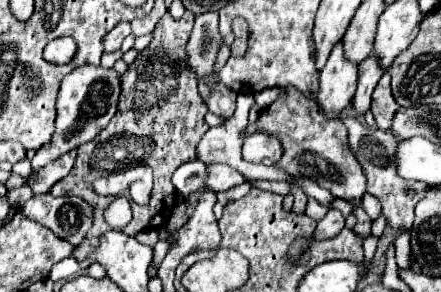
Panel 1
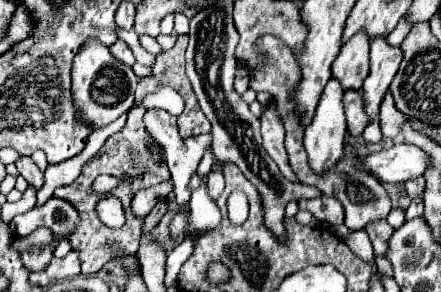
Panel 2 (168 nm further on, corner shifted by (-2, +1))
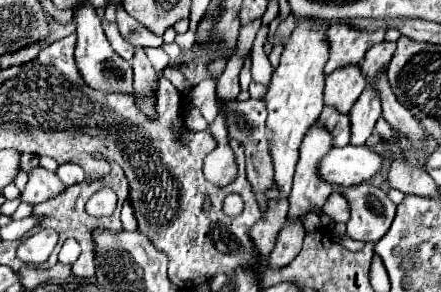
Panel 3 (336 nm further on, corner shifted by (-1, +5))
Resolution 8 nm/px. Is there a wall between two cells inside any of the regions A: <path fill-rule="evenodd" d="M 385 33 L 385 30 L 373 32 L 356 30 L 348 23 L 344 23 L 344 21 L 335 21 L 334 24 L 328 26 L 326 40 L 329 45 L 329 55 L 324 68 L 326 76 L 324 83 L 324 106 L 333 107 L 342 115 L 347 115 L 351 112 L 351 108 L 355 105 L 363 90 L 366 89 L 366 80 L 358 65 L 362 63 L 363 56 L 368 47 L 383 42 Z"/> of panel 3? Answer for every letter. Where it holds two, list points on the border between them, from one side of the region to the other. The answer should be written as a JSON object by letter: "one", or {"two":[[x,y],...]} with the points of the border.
{"A":{"two":[[357,66],[342,66],[326,76]]}}

